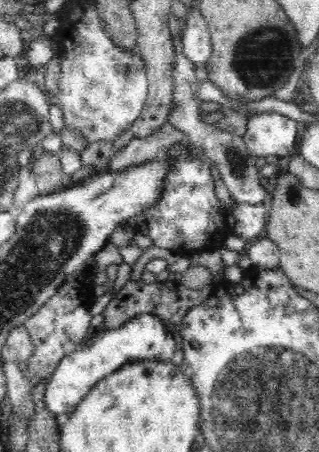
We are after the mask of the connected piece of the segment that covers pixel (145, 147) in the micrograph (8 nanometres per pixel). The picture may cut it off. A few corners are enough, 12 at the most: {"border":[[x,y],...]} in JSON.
{"border":[[165,123],[151,135],[133,138],[111,155],[117,173],[154,159],[184,134]]}

